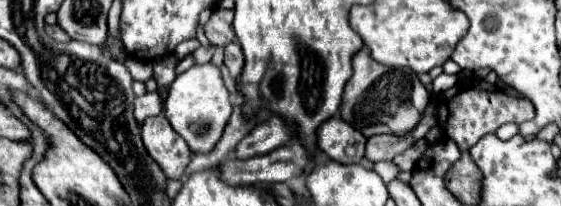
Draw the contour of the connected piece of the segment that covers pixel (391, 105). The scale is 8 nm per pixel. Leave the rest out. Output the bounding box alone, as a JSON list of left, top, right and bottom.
[340,46,430,138]

